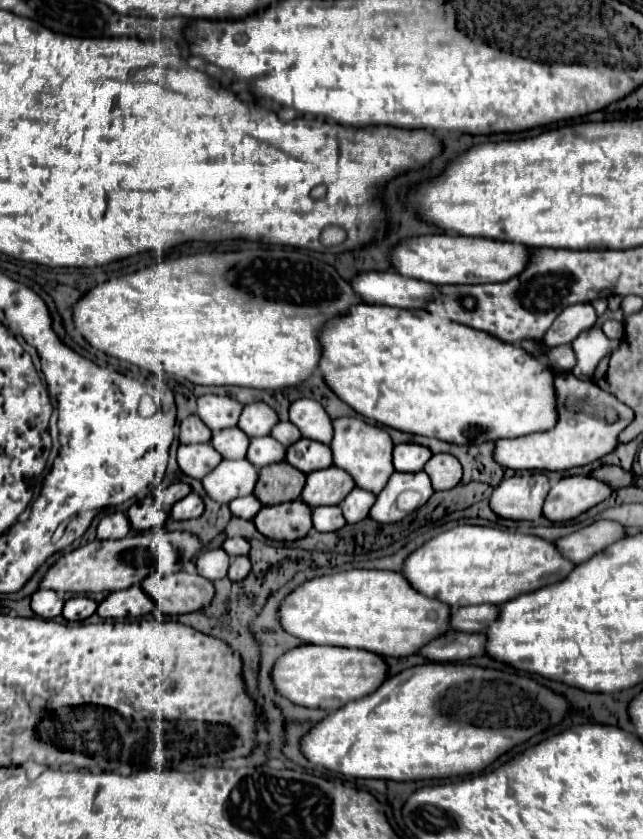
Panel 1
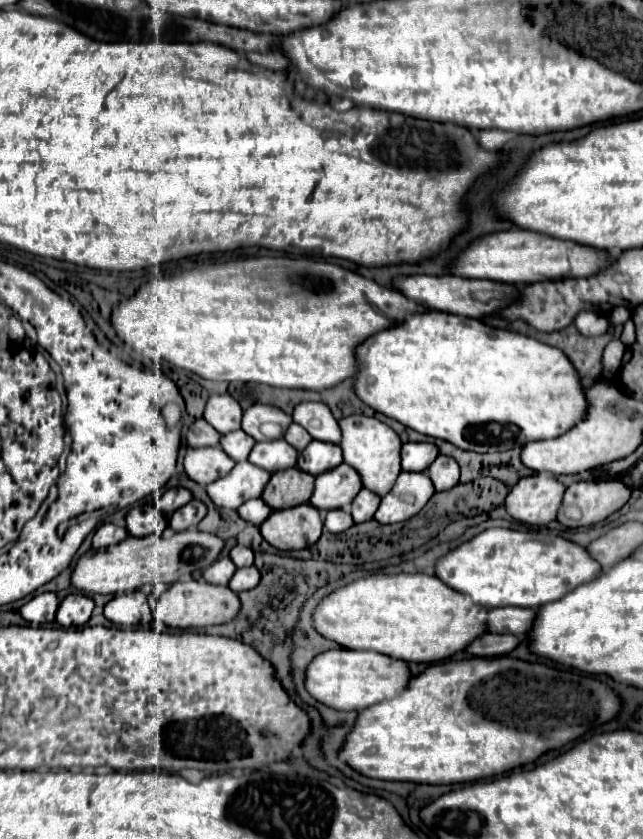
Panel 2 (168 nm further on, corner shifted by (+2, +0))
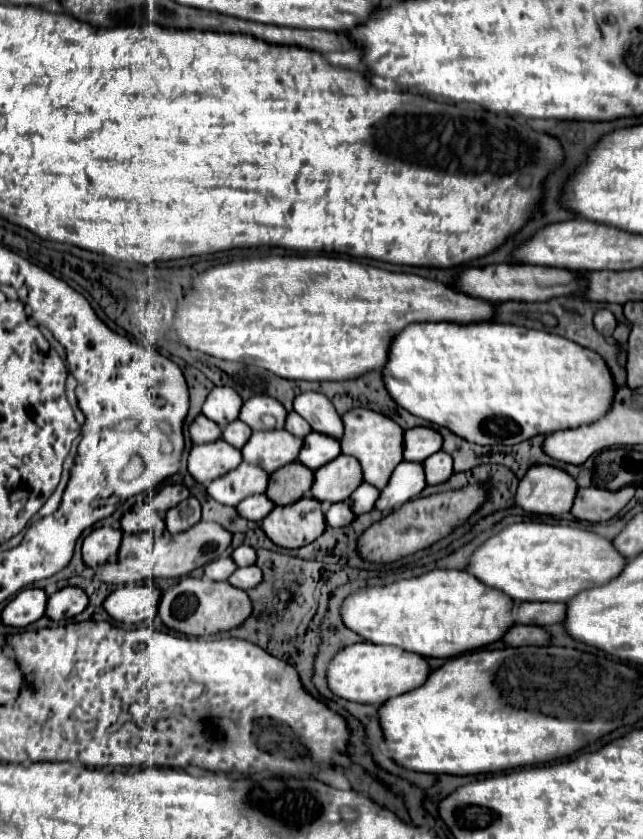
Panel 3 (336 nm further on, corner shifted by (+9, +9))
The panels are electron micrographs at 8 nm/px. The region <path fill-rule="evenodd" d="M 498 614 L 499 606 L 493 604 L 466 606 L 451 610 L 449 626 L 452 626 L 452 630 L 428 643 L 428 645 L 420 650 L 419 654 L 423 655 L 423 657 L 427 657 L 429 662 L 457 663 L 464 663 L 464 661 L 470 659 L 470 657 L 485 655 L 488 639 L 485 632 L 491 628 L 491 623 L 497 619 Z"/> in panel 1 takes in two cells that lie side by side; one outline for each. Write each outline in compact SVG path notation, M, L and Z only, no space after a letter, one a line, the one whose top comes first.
M493 604L460 607L451 610L449 626L452 626L453 631L459 632L487 632L498 614L499 606Z
M451 630L428 643L419 654L427 657L429 662L464 663L470 657L486 654L487 639L485 632L466 633Z

